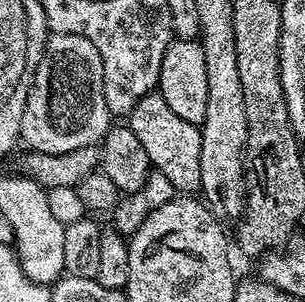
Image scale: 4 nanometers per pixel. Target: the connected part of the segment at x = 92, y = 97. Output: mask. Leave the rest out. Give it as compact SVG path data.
M54 32L46 39L45 53L37 63L27 94L21 123L21 140L26 149L43 154L67 154L71 150L100 145L111 127L111 113L105 101L105 75L99 50L79 34Z

